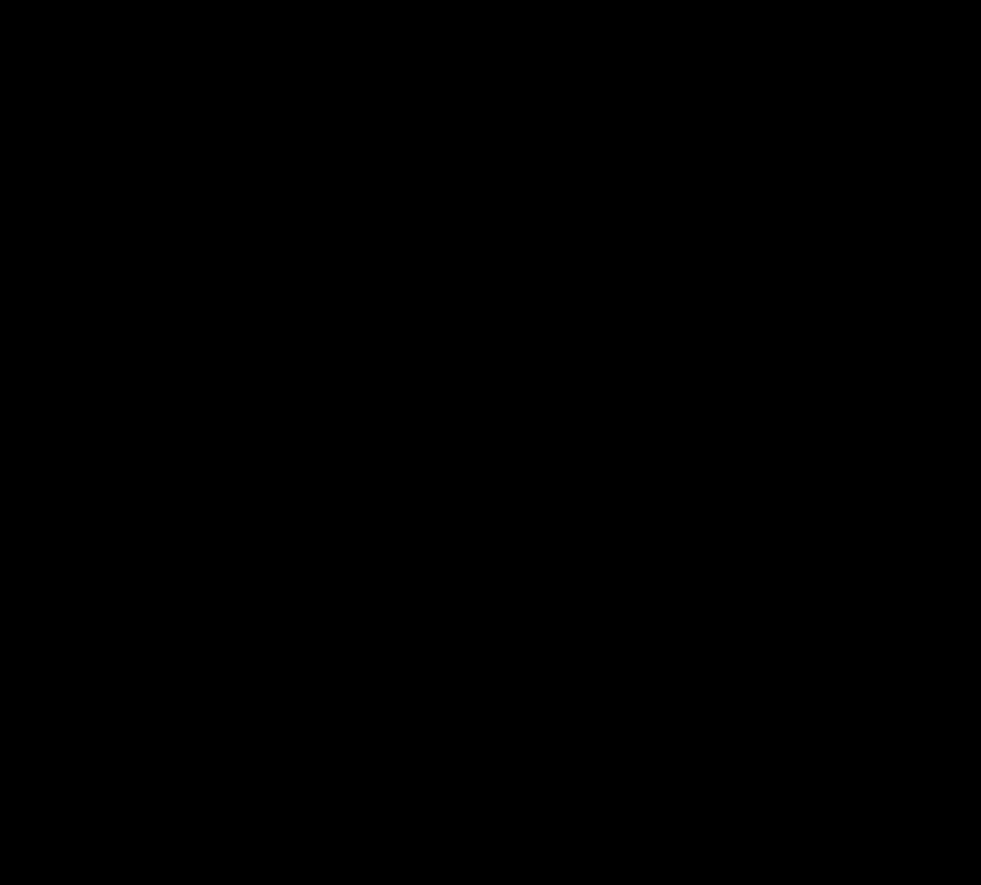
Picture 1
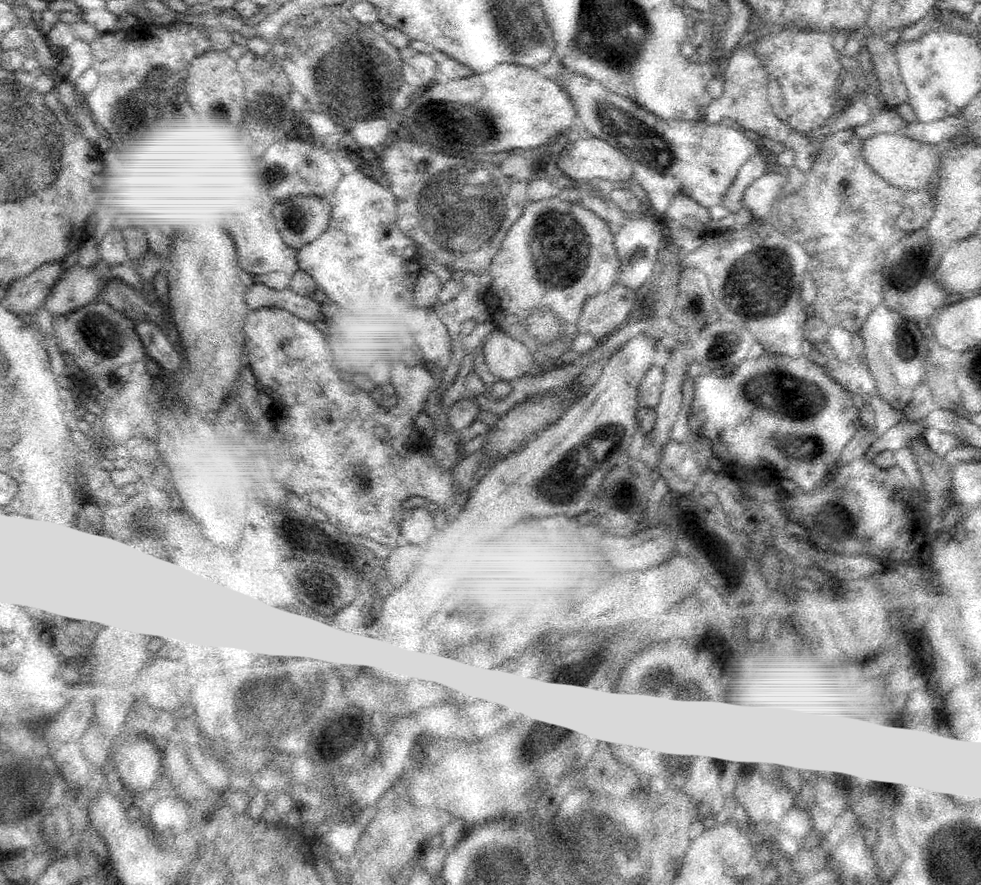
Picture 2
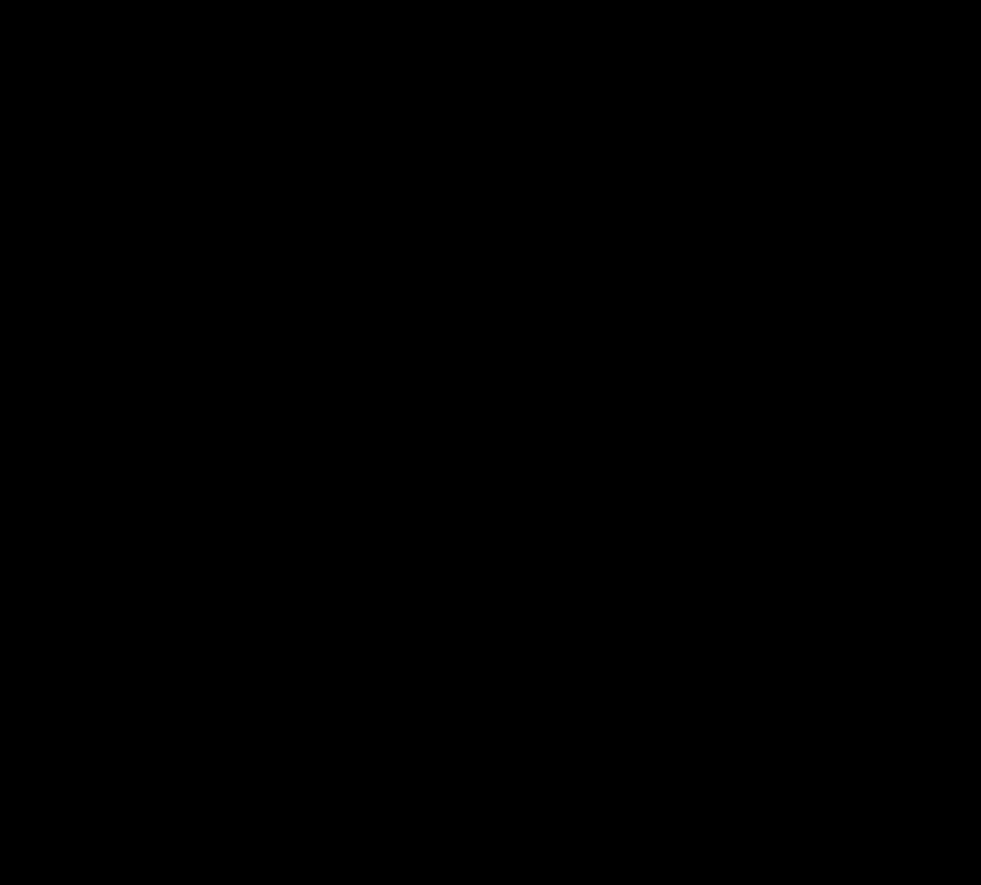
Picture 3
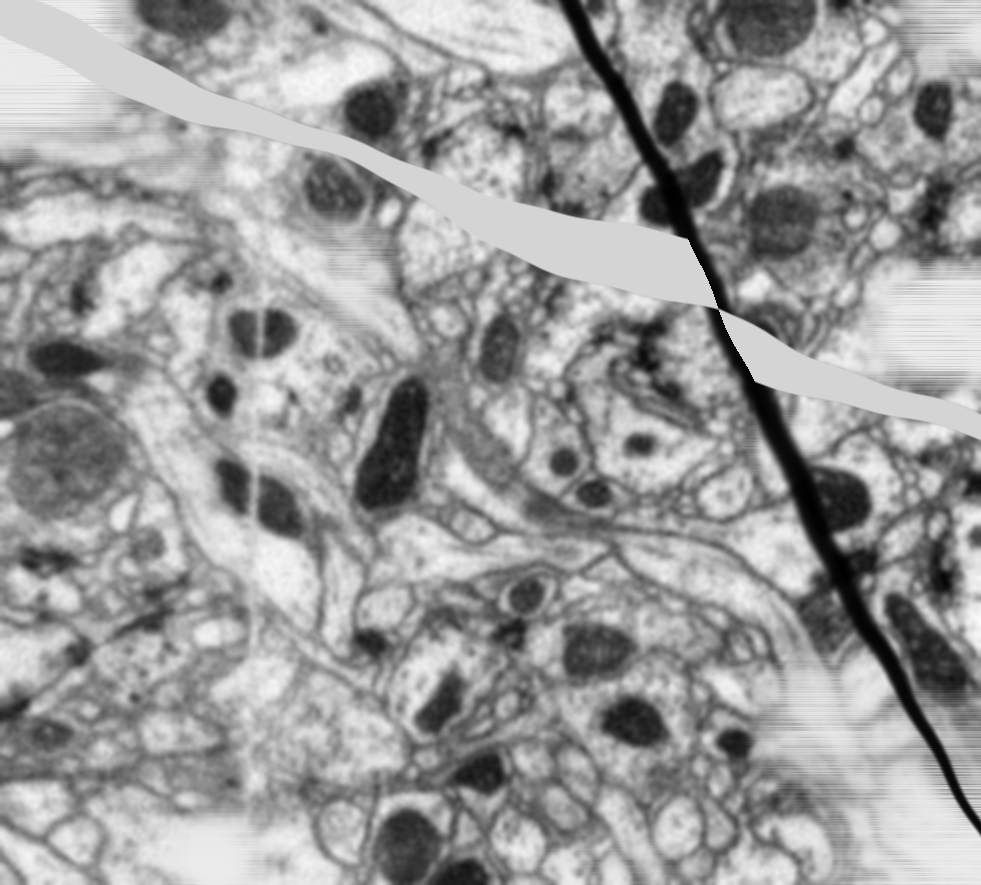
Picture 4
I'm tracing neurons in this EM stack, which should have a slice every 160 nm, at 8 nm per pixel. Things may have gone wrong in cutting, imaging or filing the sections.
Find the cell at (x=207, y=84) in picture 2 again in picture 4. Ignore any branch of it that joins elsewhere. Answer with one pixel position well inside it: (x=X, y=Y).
(x=753, y=97)

